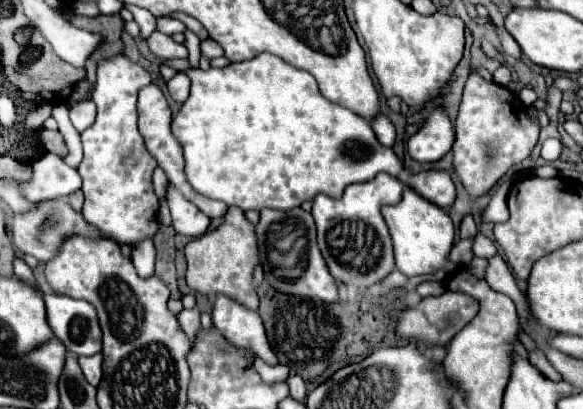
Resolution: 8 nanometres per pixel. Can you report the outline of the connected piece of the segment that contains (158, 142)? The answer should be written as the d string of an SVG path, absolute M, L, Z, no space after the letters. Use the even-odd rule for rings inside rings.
M150 84L150 86L142 88L140 94L138 94L138 130L140 130L142 138L144 138L146 150L156 158L158 166L166 172L168 182L174 184L174 188L178 188L178 190L186 196L186 200L194 202L194 204L196 204L202 212L206 212L210 218L222 218L228 206L226 206L224 202L220 202L220 200L210 200L210 198L198 194L198 192L188 184L188 180L186 180L186 176L184 176L184 156L182 156L182 148L180 148L180 144L176 142L176 138L172 136L172 132L170 132L170 122L172 122L170 106L168 106L164 94L160 92L160 88L158 88L156 84Z

